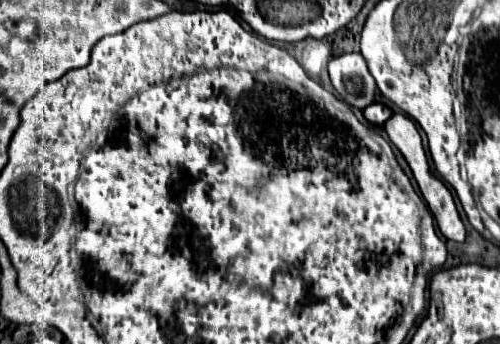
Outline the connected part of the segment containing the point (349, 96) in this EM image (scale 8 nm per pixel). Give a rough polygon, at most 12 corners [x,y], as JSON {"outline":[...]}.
{"outline":[[361,53],[329,61],[339,97],[357,109],[375,101]]}

